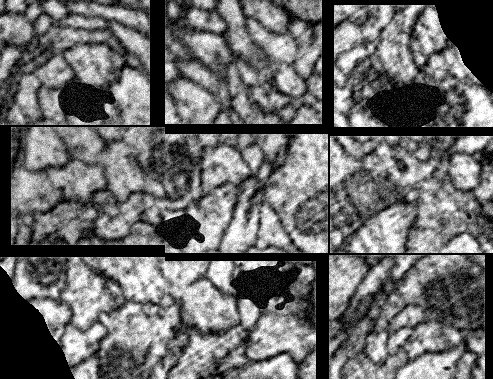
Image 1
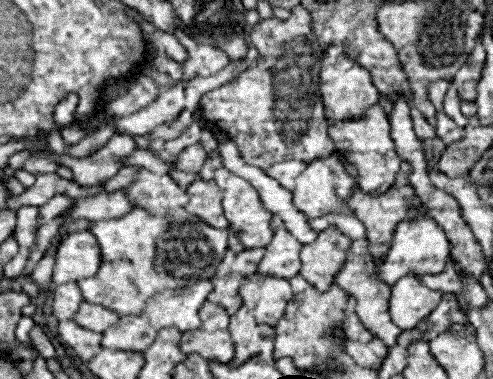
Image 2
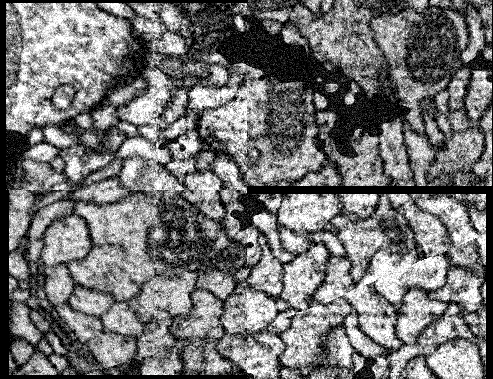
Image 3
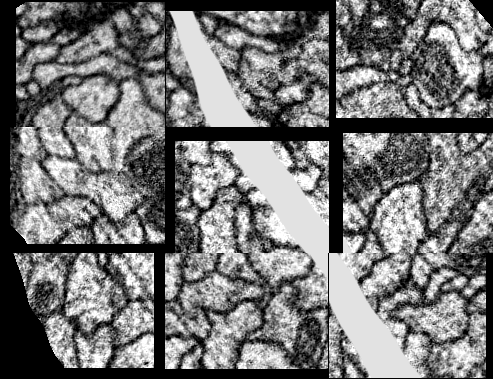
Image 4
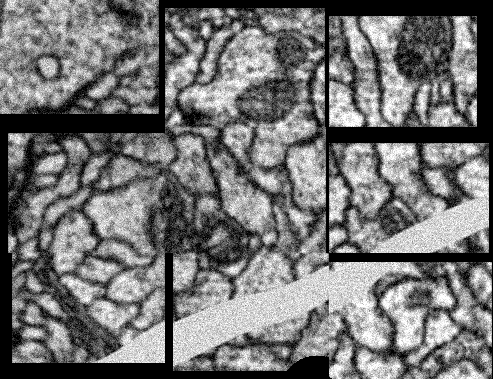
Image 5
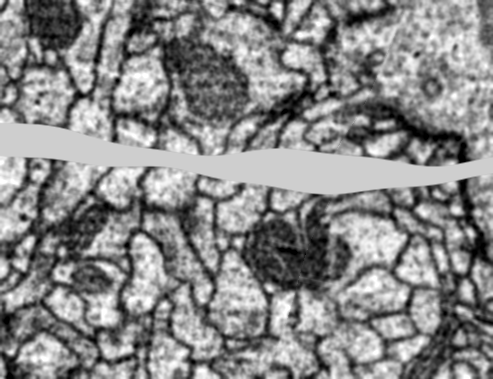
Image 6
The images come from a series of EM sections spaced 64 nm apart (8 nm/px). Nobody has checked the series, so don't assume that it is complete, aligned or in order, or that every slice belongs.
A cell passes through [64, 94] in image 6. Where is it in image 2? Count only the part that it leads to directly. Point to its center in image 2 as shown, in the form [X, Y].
[458, 159]

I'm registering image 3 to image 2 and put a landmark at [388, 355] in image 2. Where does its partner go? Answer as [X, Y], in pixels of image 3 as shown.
[391, 367]

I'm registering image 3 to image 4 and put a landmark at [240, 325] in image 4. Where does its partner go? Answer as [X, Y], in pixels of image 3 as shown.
[338, 277]

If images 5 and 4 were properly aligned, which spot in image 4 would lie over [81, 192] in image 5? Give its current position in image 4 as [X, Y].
[137, 69]

